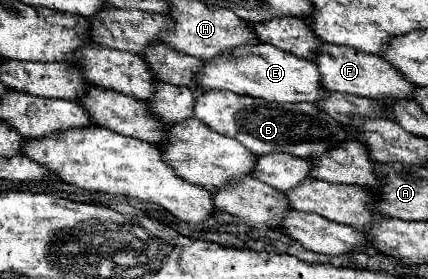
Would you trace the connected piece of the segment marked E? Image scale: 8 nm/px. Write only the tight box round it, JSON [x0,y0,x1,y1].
[198,44,328,104]

